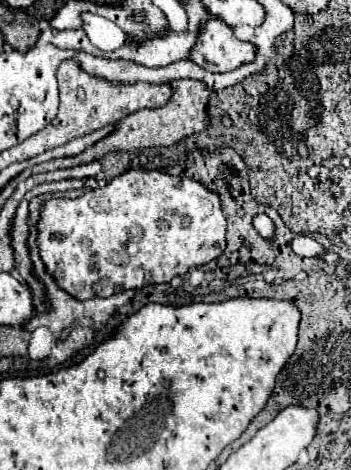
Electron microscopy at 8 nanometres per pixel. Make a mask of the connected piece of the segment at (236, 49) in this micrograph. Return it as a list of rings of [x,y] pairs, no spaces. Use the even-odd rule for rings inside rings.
[[[209,19],[201,23],[189,59],[207,71],[225,73],[253,61],[255,47],[239,41],[223,21]]]

